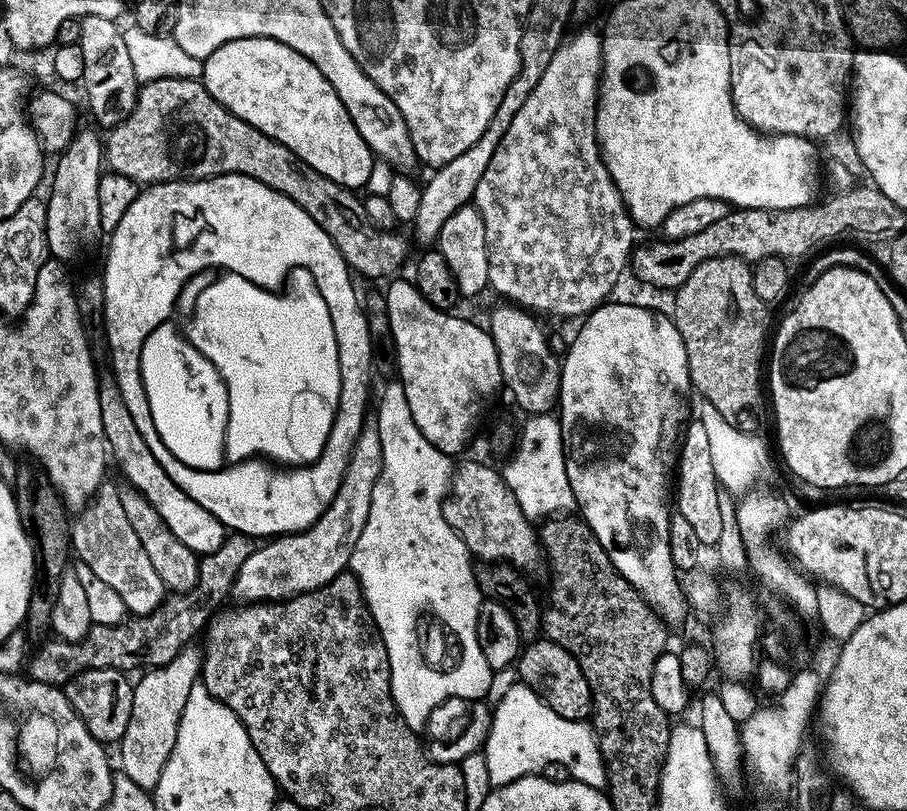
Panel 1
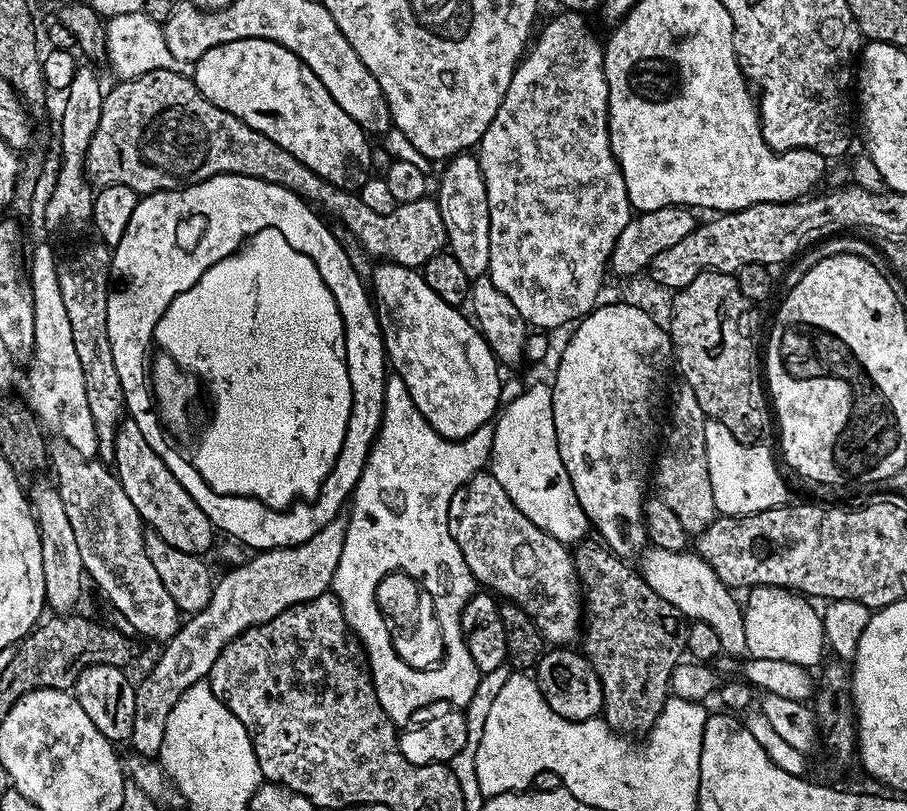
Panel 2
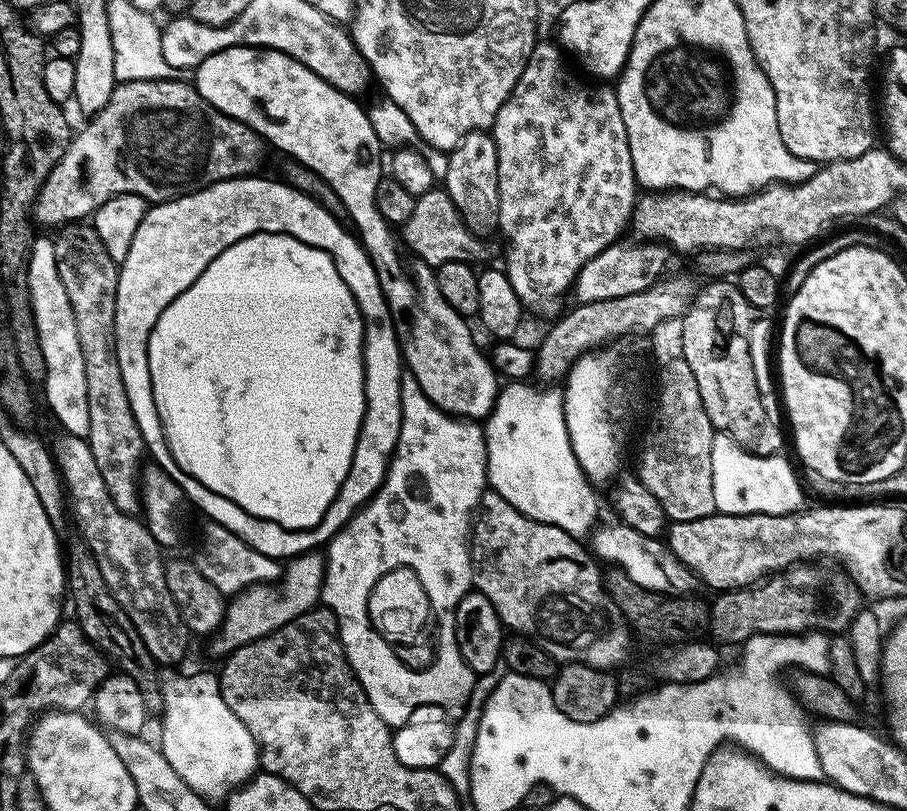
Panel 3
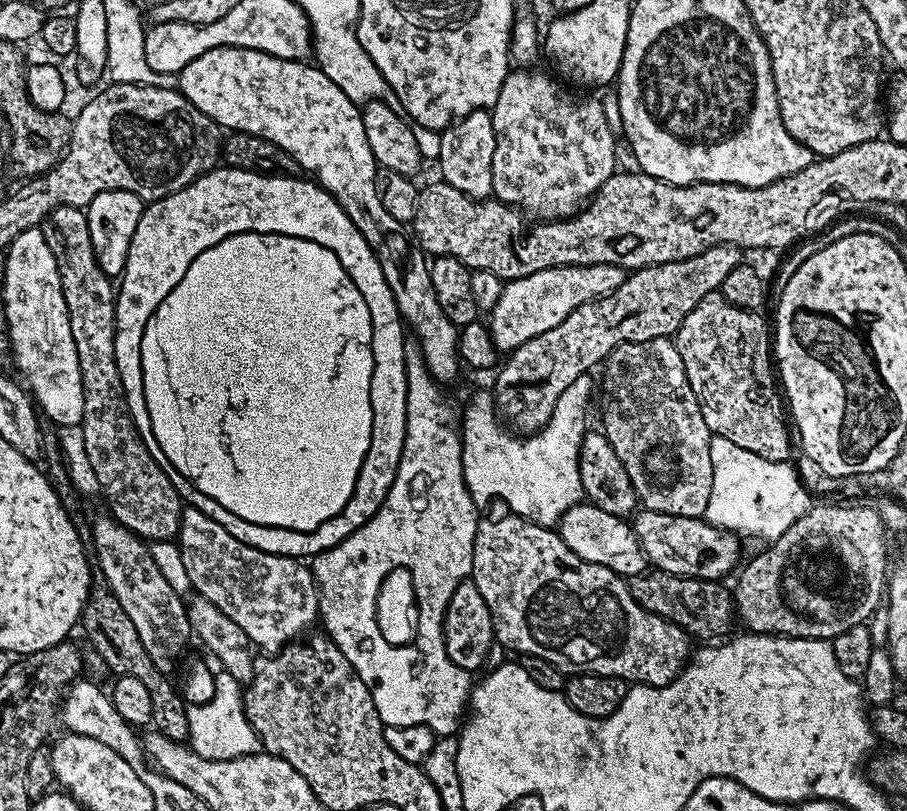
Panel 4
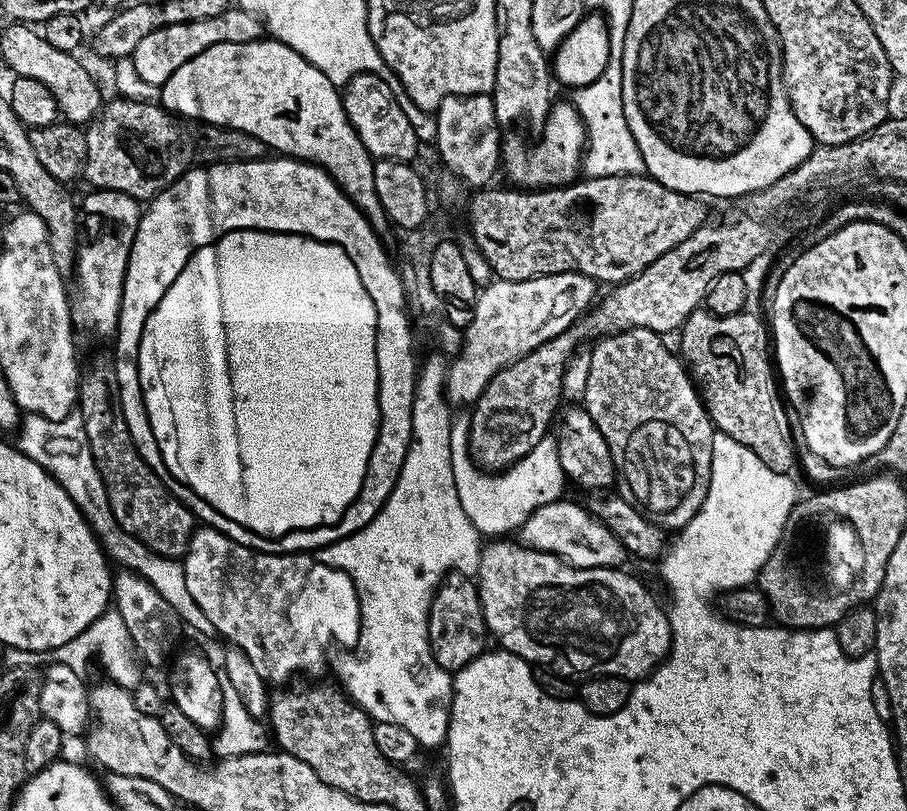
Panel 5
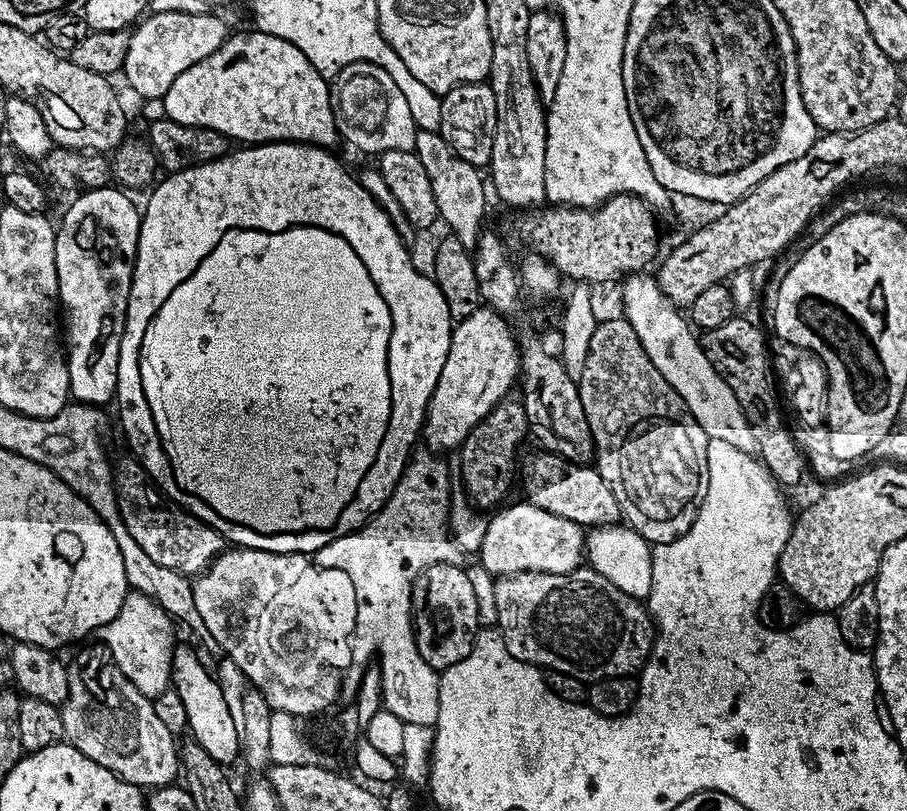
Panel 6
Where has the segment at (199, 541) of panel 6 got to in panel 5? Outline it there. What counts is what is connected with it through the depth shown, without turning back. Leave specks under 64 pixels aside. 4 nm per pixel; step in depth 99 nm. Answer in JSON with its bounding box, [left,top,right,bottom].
[78,360,198,558]

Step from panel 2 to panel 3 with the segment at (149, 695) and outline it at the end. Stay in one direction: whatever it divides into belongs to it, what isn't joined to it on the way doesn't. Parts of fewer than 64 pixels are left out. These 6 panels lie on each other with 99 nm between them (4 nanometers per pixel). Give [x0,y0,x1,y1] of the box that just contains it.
[212,551,325,654]

